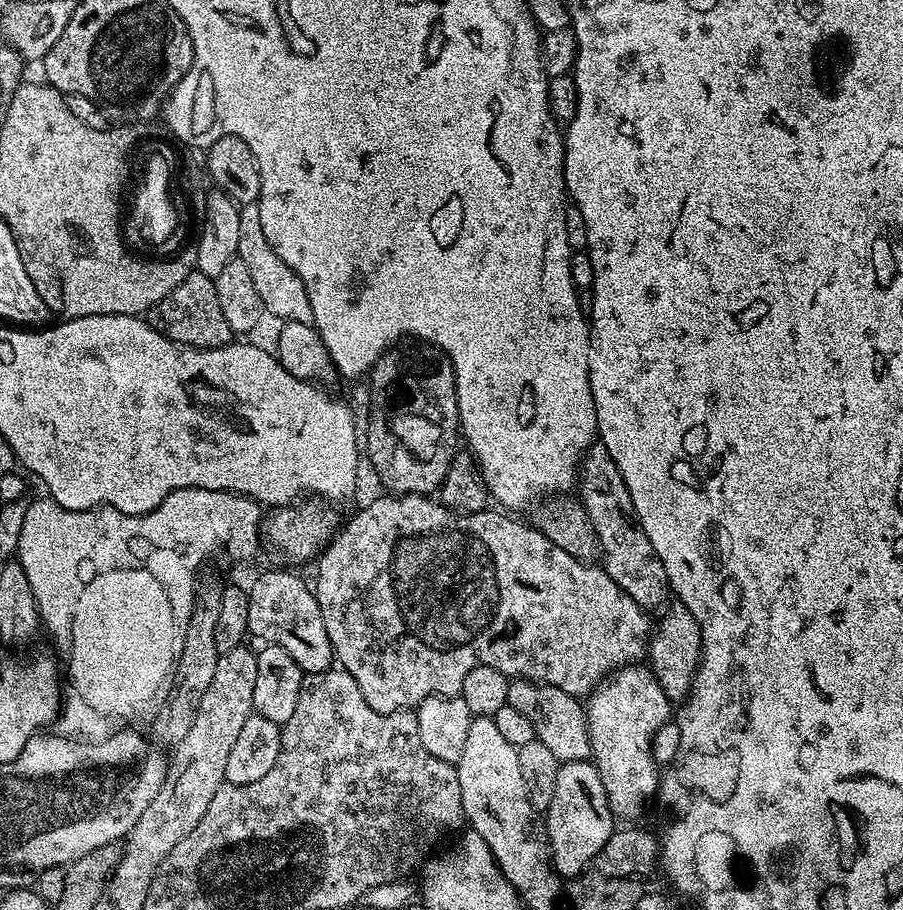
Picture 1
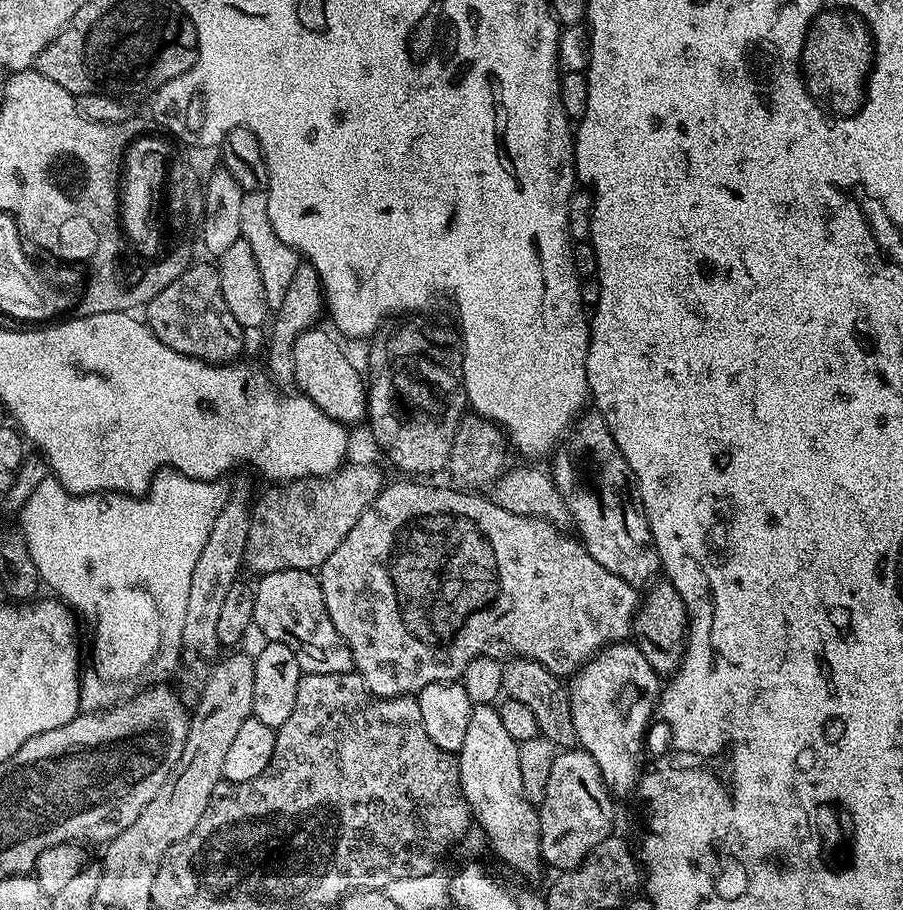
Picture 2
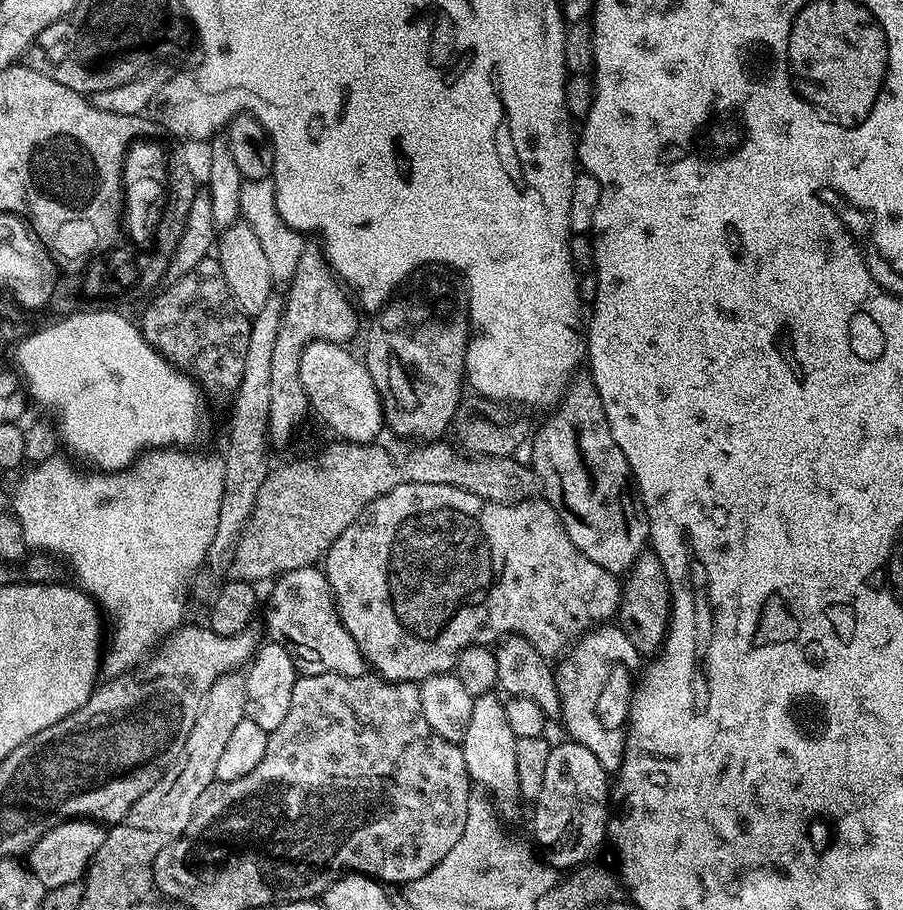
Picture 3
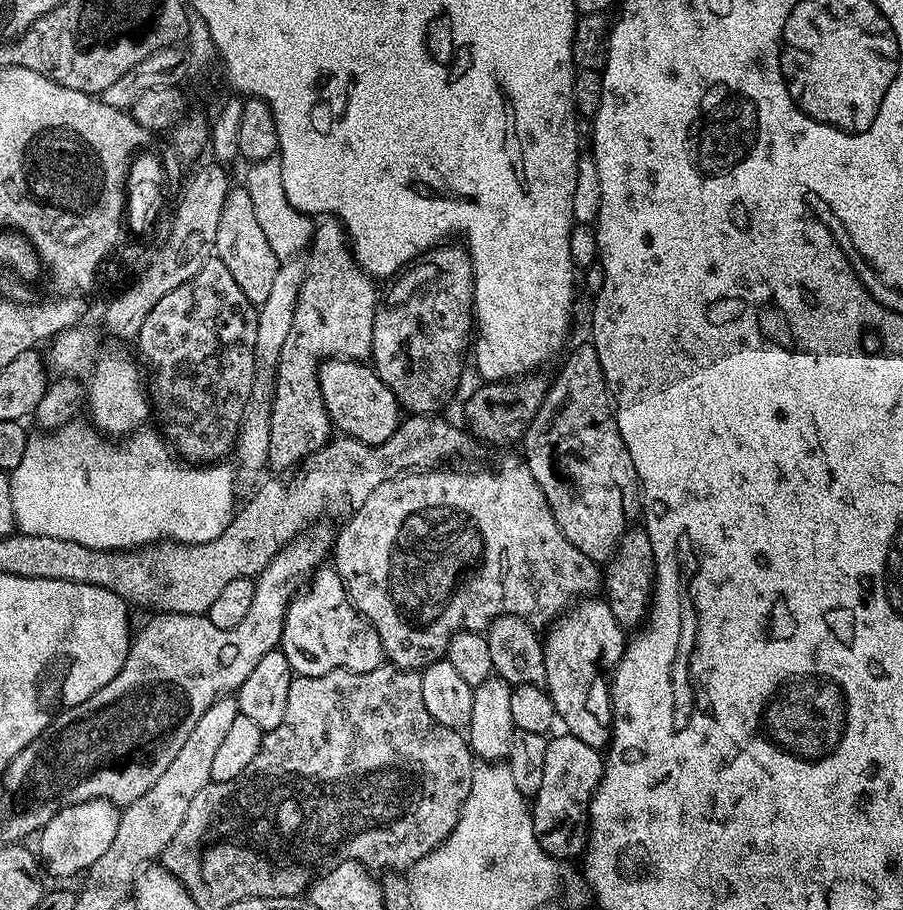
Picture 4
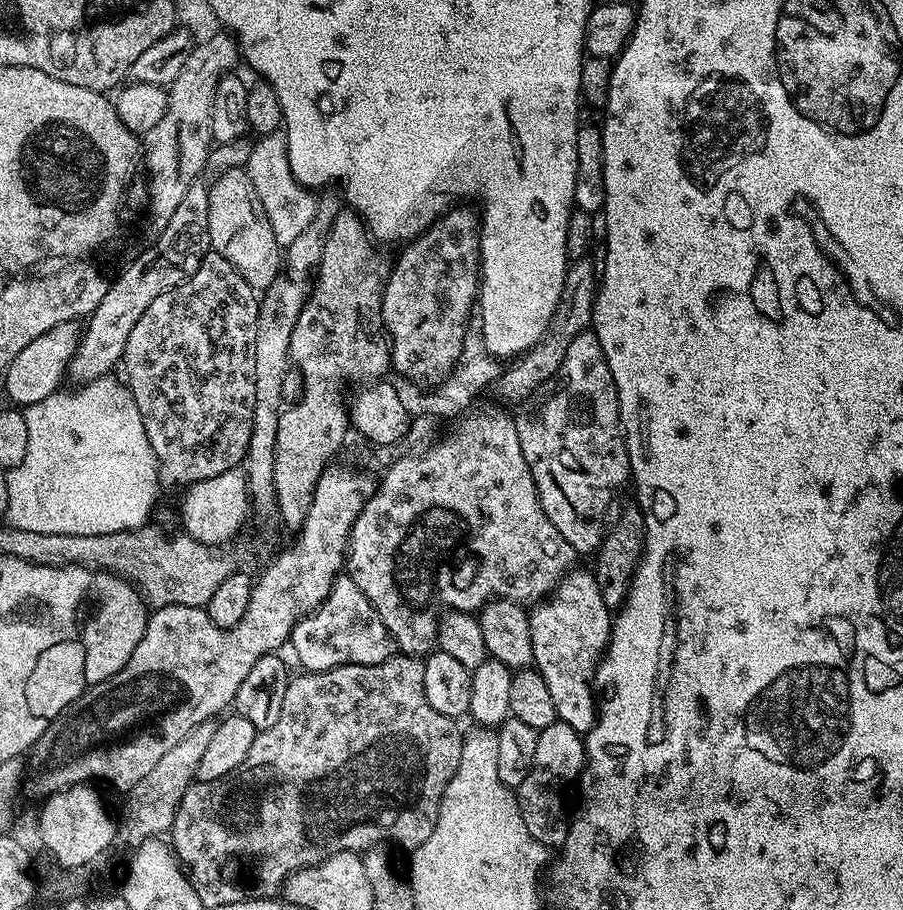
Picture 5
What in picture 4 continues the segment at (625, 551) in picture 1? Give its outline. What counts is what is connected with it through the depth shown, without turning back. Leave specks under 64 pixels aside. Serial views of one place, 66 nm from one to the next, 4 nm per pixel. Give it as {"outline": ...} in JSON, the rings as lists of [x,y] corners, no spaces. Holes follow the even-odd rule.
{"outline":[[[584,342],[570,352],[567,353],[568,361],[550,384],[552,420],[537,418],[529,422],[522,439],[522,458],[530,466],[530,474],[534,474],[538,486],[542,486],[542,494],[546,494],[546,502],[550,502],[550,510],[562,534],[566,534],[566,538],[570,538],[570,542],[586,554],[586,558],[607,562],[612,559],[613,552],[630,527],[628,516],[635,512],[637,515],[641,507],[640,479],[634,470],[630,450],[626,450],[626,442],[622,442],[612,394],[595,348],[591,343]]]}

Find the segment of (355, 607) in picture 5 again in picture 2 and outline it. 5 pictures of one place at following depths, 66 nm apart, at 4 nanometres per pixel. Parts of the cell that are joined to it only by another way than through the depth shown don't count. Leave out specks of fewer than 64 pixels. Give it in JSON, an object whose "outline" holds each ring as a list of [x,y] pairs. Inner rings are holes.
{"outline":[[[278,570],[265,572],[254,584],[255,631],[260,631],[265,641],[282,642],[294,650],[301,673],[342,674],[353,671],[350,646],[334,630],[326,602],[322,598],[322,586],[312,572],[302,570]]]}

